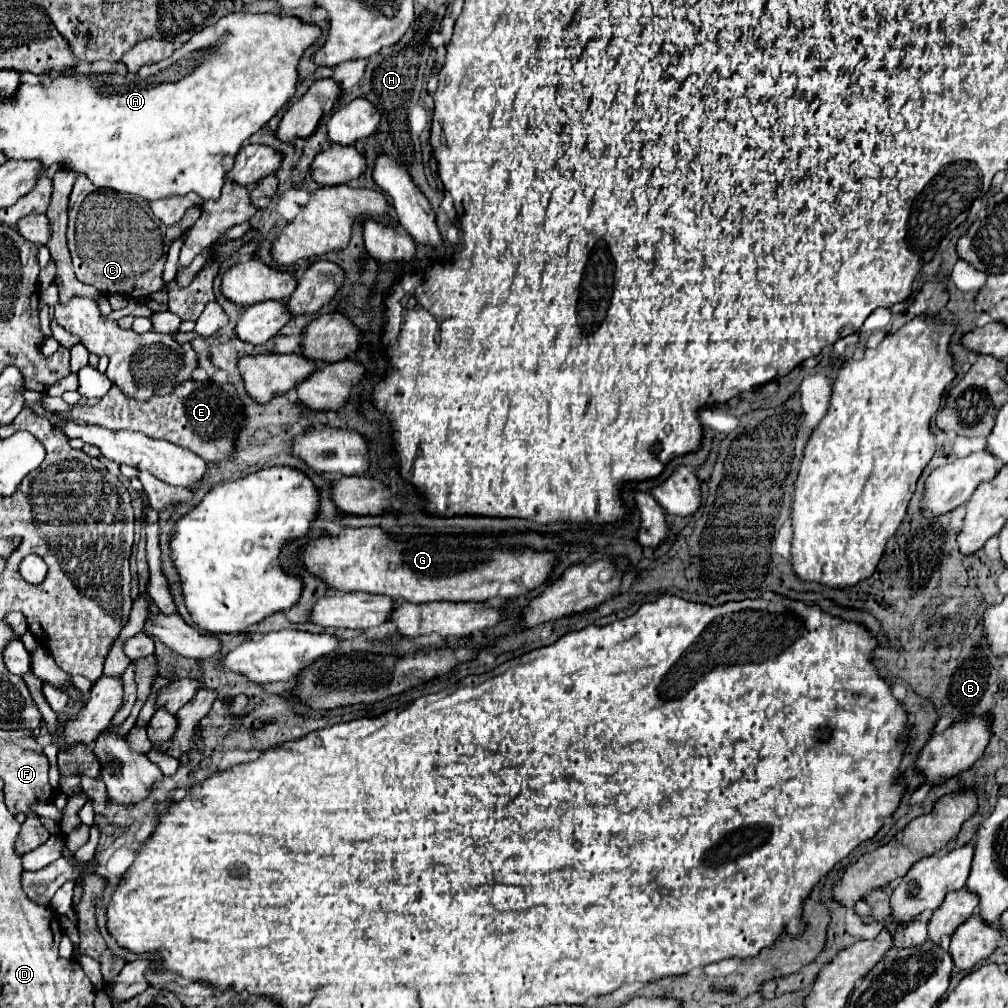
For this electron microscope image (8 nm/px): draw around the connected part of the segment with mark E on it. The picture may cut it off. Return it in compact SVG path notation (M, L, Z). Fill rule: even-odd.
M212 380L182 382L172 394L154 396L148 402L136 402L120 394L120 390L112 386L112 390L104 398L100 398L100 402L94 406L82 406L82 408L68 406L64 404L62 398L50 398L50 396L46 396L42 404L46 406L46 410L60 412L66 418L70 414L72 422L80 426L104 426L108 430L136 430L144 432L150 438L176 442L178 446L196 452L206 462L222 462L224 458L232 458L232 454L236 452L238 432L246 420L244 404L234 384L216 384Z

